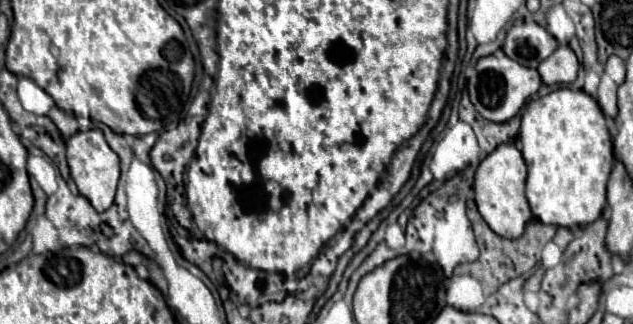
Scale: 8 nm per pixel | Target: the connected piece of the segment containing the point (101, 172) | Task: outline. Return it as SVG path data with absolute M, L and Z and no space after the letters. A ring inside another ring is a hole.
M101 129L79 131L67 141L67 163L71 169L71 177L79 187L79 193L91 201L97 211L105 211L113 205L115 187L119 181L119 157L107 145Z

